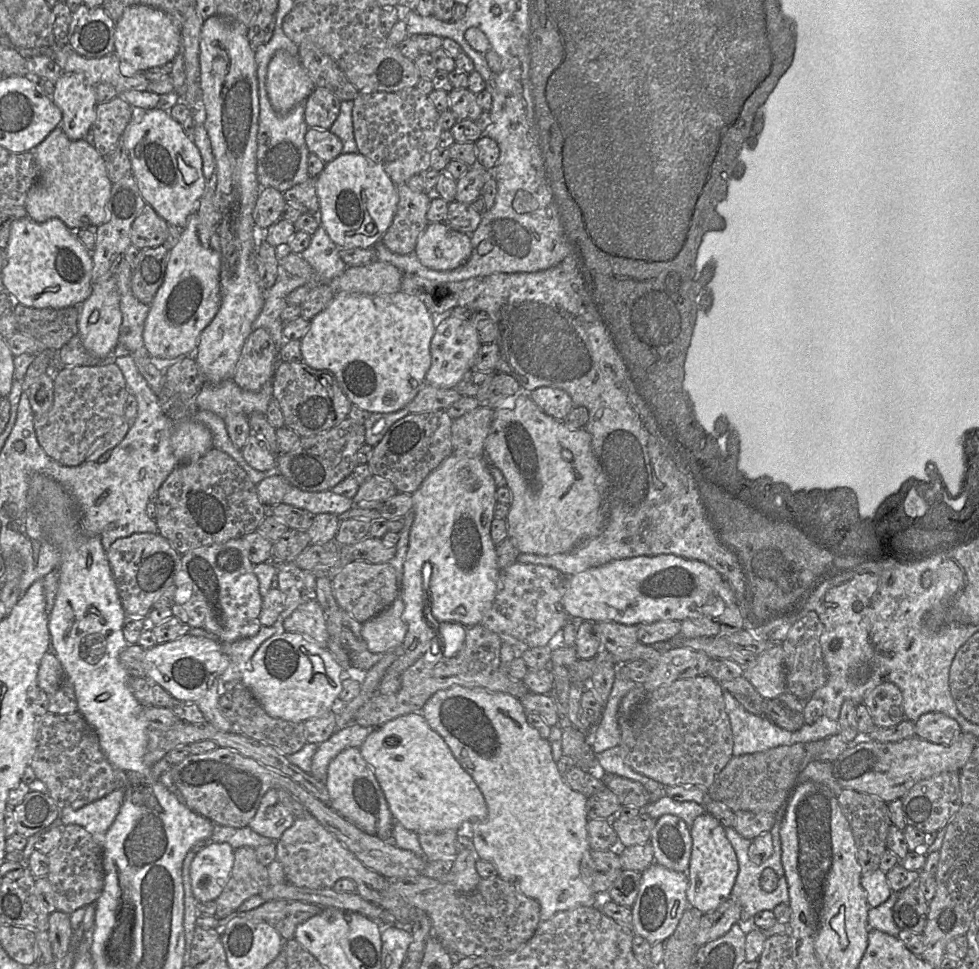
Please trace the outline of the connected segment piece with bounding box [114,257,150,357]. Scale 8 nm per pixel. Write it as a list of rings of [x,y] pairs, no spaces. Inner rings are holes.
[[[122,257],[114,272],[122,312],[119,343],[134,355],[150,357],[143,341],[143,330],[149,313],[149,305],[138,301],[133,295],[130,286],[131,276],[132,269]]]

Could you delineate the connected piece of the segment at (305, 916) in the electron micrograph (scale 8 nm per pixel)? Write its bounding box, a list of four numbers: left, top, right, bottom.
[218,900,326,941]

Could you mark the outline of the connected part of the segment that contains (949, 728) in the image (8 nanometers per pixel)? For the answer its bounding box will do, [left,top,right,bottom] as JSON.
[915,712,962,745]

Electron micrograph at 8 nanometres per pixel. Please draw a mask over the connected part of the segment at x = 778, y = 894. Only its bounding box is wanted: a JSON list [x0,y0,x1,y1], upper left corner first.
[725,803,789,923]

